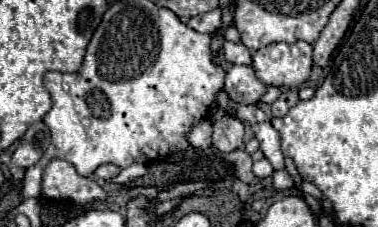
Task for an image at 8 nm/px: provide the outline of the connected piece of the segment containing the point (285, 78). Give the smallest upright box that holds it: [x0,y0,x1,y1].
[252,40,312,88]

